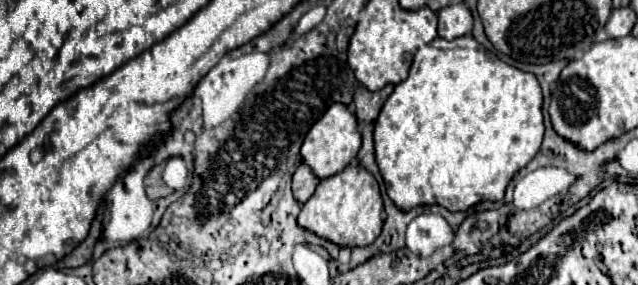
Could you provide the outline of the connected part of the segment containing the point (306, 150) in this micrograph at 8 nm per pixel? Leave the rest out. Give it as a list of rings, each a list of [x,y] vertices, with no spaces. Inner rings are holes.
[[[333,104],[309,130],[305,142],[301,146],[303,162],[313,170],[317,178],[329,178],[339,174],[359,152],[361,148],[361,134],[357,130],[357,118],[345,104]]]

